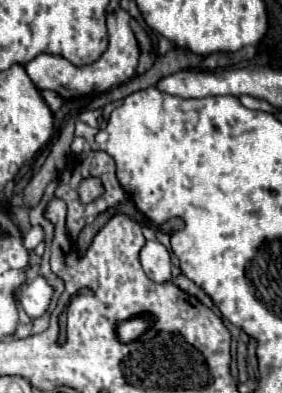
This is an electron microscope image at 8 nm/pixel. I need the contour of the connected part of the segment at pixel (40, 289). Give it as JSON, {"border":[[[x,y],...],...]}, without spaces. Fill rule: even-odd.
{"border":[[[37,277],[27,287],[21,289],[19,305],[31,319],[35,319],[47,311],[51,295],[53,295],[53,289],[47,285],[47,281],[43,277]]]}

